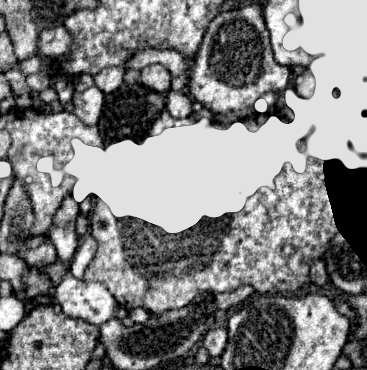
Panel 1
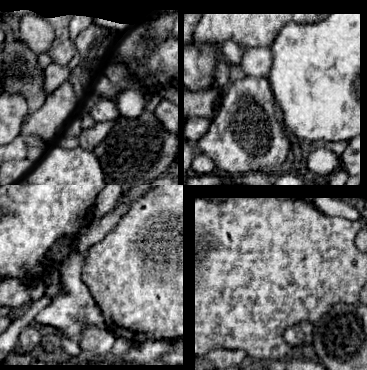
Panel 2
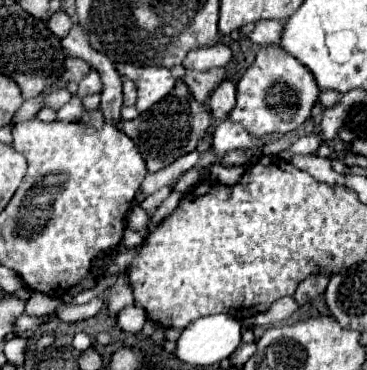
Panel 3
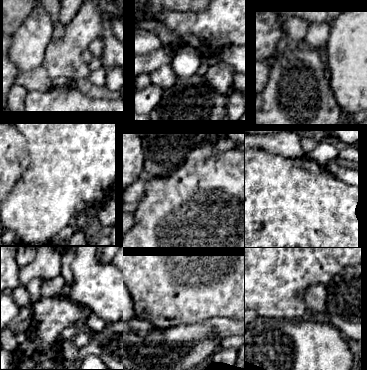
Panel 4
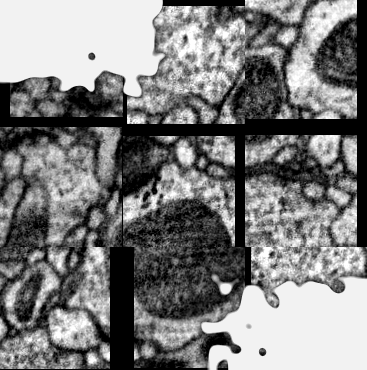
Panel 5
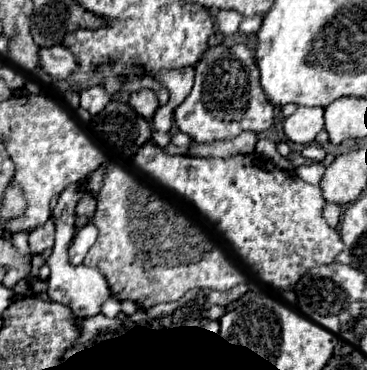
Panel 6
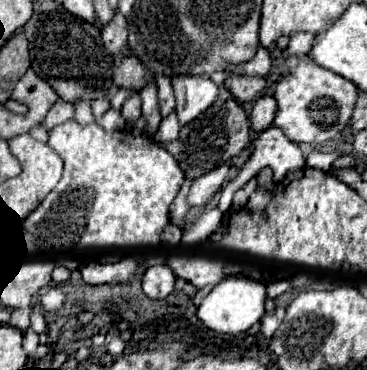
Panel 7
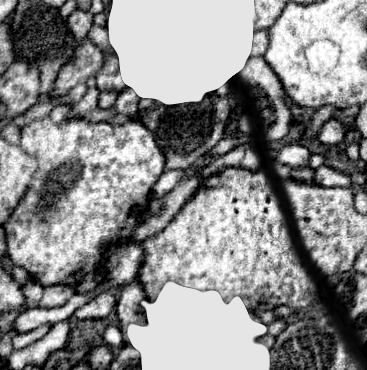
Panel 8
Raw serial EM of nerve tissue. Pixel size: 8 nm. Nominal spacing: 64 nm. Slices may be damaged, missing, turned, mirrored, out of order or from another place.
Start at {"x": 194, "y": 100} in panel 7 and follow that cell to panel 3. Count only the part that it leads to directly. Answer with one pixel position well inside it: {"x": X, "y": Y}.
{"x": 154, "y": 84}

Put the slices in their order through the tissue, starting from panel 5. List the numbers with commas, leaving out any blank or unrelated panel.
5, 1, 6, 4, 2, 8, 3, 7

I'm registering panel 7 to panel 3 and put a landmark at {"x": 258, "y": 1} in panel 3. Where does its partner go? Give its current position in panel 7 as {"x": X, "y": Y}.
{"x": 300, "y": 14}

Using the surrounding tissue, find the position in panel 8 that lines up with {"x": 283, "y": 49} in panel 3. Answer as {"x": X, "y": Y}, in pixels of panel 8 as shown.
{"x": 259, "y": 59}

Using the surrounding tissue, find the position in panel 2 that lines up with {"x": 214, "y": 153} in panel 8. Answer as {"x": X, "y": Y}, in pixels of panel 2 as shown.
{"x": 158, "y": 182}

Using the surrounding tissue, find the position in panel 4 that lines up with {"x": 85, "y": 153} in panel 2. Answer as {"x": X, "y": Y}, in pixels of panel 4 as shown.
{"x": 141, "y": 112}

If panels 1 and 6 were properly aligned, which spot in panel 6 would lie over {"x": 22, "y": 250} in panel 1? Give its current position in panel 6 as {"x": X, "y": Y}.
{"x": 20, "y": 235}

